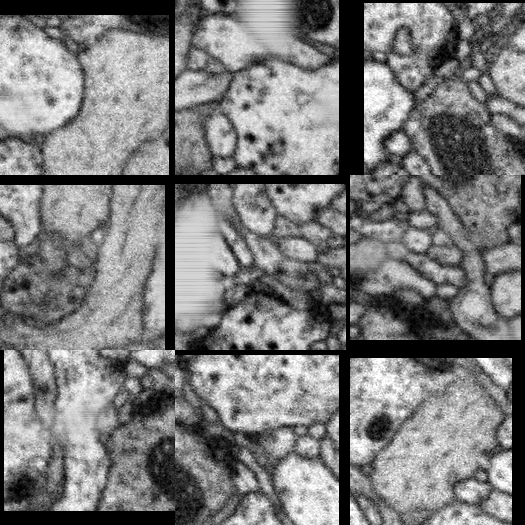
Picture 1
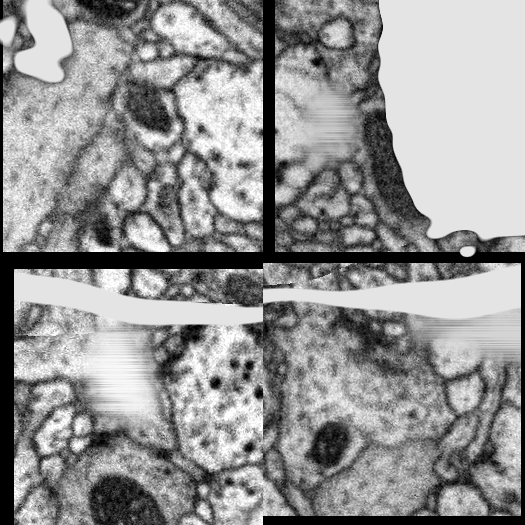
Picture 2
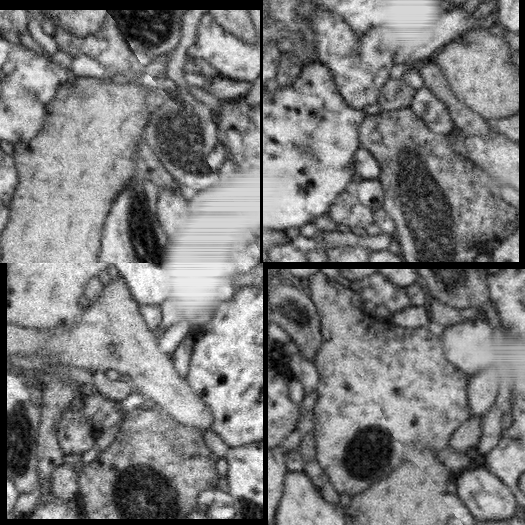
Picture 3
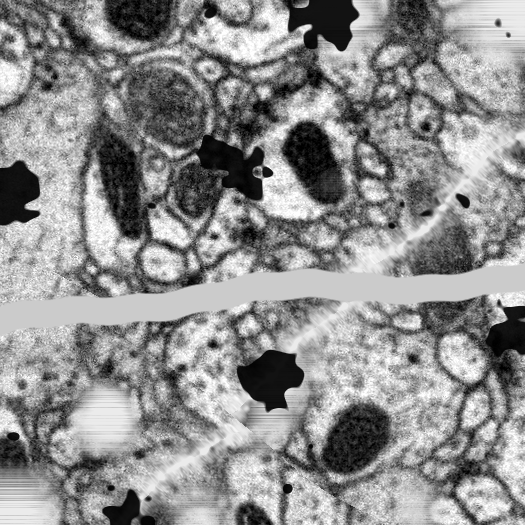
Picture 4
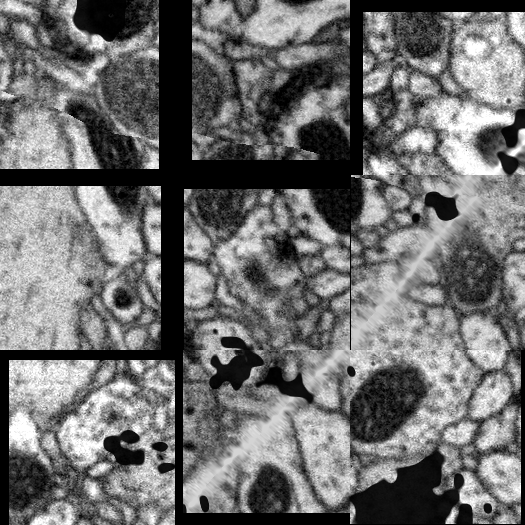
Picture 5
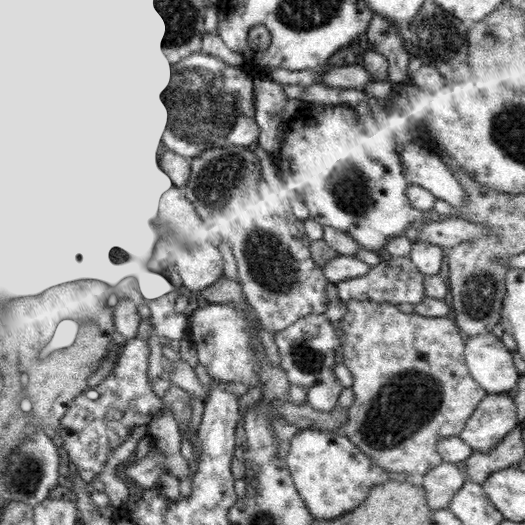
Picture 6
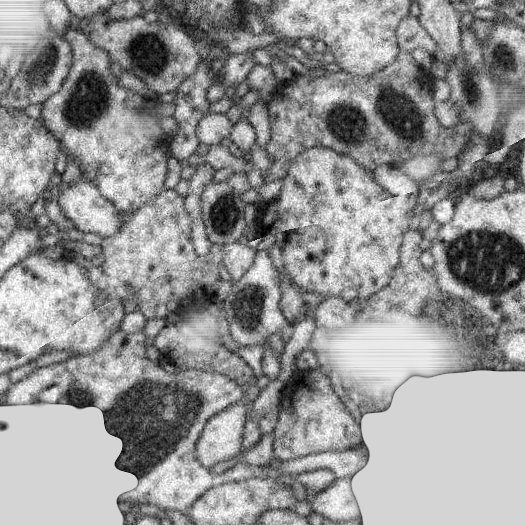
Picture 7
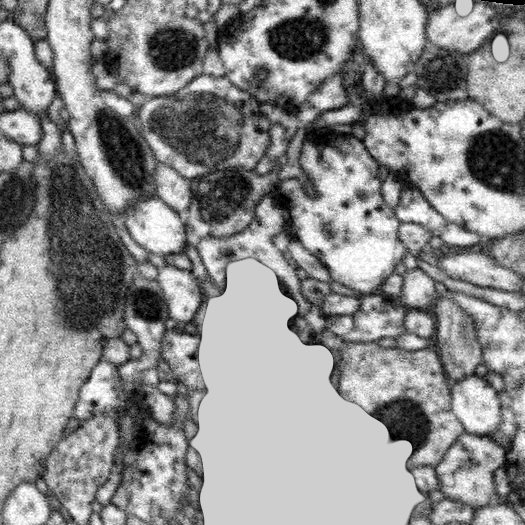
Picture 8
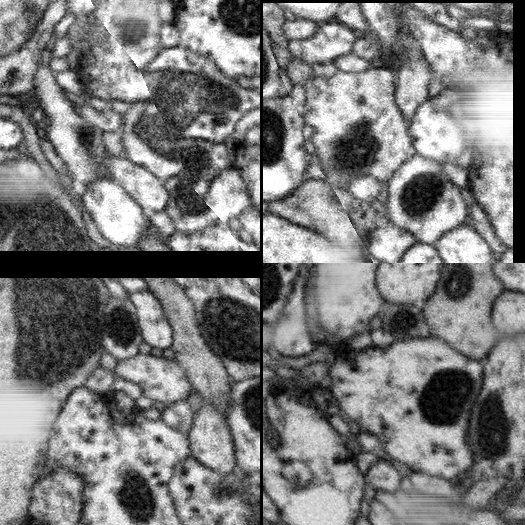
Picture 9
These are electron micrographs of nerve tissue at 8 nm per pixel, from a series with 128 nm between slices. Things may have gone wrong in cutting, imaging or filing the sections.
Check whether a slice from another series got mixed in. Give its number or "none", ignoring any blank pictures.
7

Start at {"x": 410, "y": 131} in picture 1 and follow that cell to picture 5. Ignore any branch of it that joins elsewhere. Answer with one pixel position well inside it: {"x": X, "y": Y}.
{"x": 475, "y": 222}

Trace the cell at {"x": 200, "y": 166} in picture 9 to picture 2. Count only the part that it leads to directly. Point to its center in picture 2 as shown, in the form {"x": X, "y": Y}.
{"x": 161, "y": 204}

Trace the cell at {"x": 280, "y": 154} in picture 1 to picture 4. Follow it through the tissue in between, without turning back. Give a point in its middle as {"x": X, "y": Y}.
{"x": 300, "y": 166}

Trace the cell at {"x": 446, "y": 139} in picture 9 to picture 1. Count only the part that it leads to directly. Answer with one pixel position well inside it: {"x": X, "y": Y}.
{"x": 514, "y": 293}

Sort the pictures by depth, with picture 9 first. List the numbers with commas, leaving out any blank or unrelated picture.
9, 8, 6, 5, 4, 3, 2, 1

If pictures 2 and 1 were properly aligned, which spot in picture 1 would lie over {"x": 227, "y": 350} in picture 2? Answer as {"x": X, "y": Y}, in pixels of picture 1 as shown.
{"x": 263, "y": 325}

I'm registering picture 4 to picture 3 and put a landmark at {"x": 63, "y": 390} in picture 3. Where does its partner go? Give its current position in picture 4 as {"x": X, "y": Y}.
{"x": 55, "y": 408}

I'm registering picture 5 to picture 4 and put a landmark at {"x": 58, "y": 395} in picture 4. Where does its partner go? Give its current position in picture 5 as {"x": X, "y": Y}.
{"x": 70, "y": 382}

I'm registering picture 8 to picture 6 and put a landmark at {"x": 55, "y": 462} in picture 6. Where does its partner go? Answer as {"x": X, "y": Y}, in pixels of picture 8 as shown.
{"x": 40, "y": 493}

